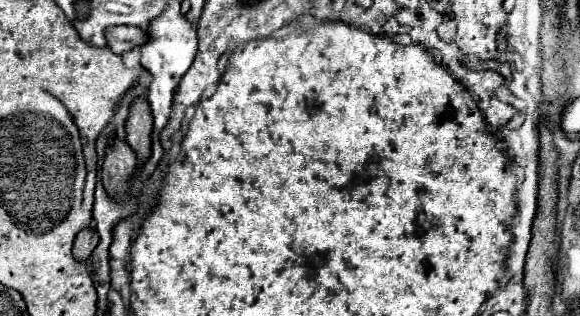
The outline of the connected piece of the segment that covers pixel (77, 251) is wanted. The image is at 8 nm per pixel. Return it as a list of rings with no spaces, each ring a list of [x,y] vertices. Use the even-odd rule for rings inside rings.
[[[85,228],[85,230],[81,230],[81,234],[75,238],[75,242],[73,242],[73,258],[77,260],[81,260],[81,262],[85,262],[85,260],[89,260],[89,256],[91,256],[91,250],[97,246],[97,242],[99,242],[99,238],[97,238],[97,232],[93,230],[93,228]]]

